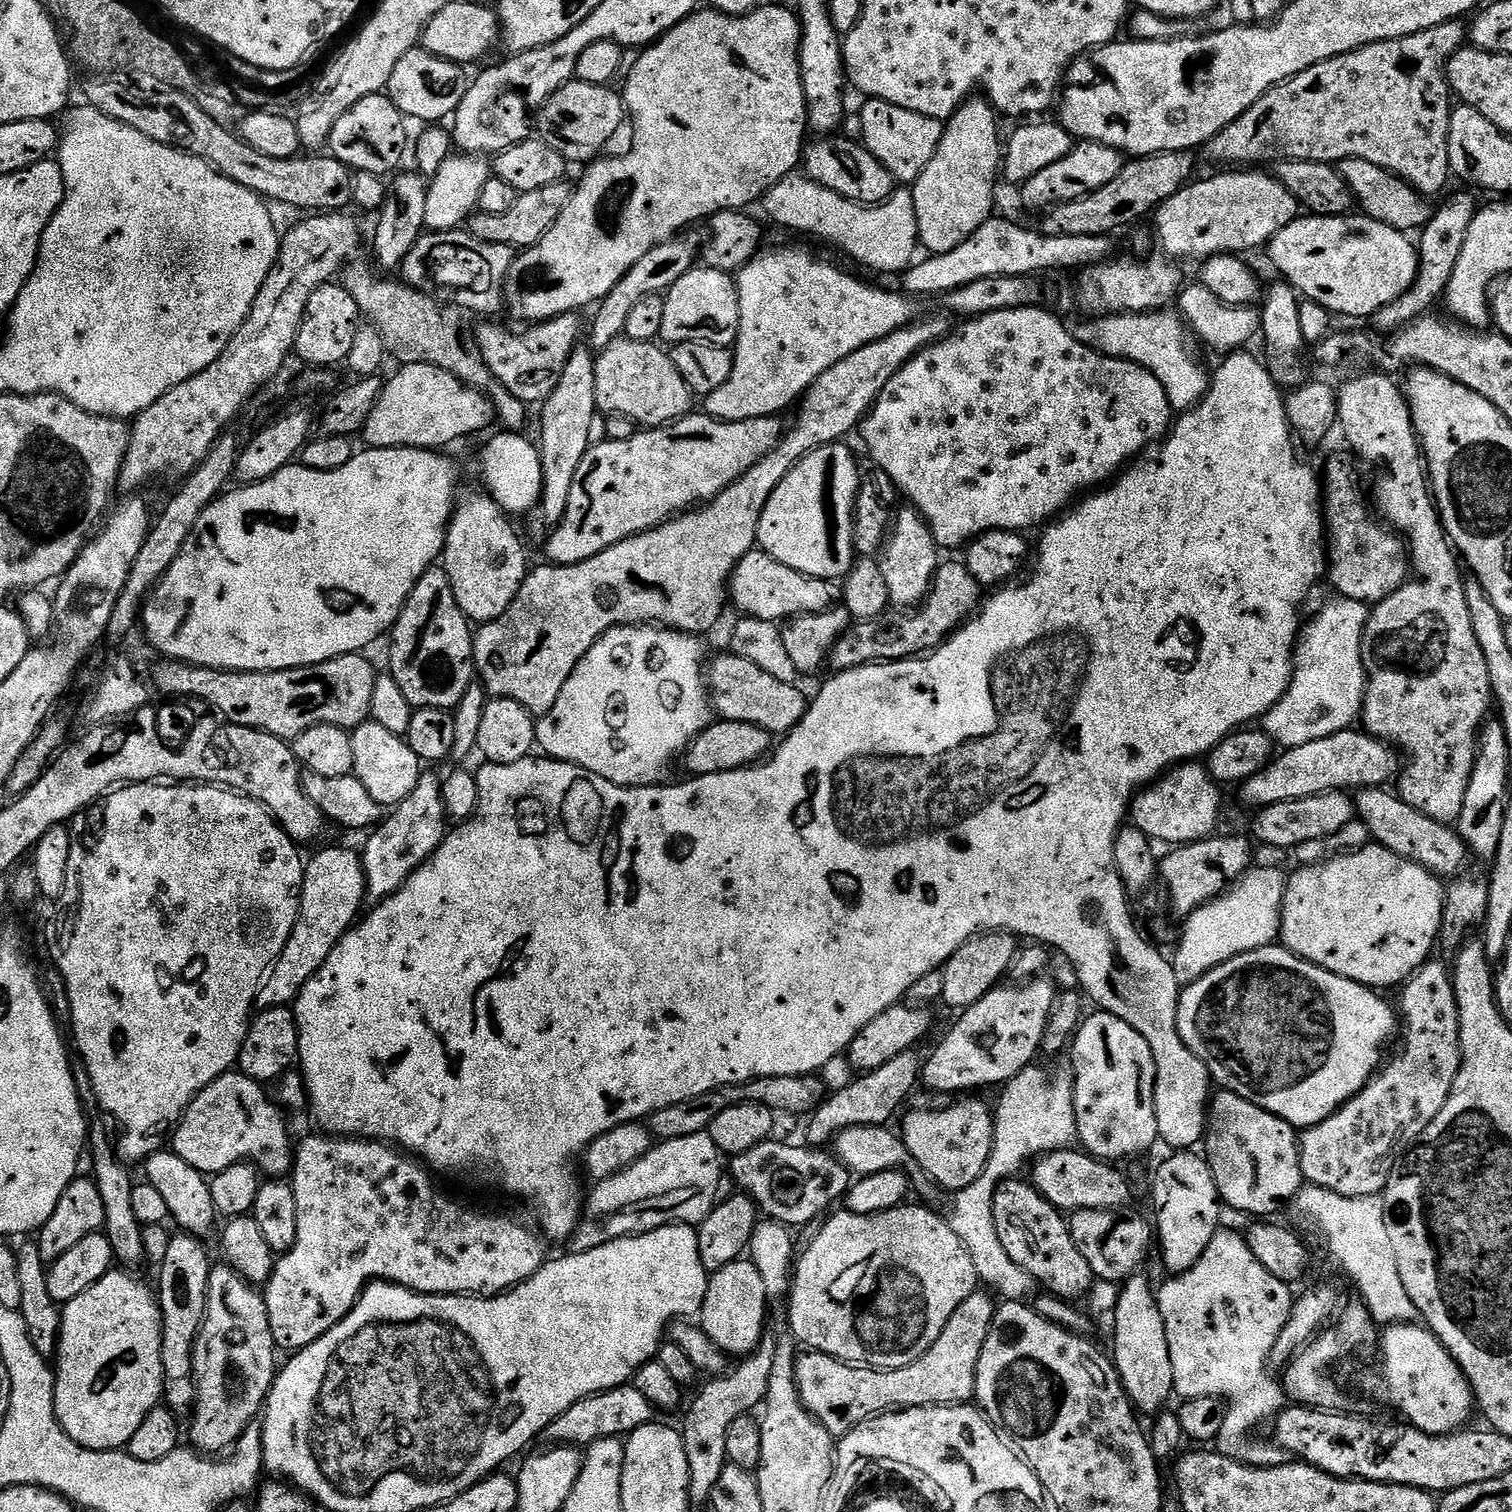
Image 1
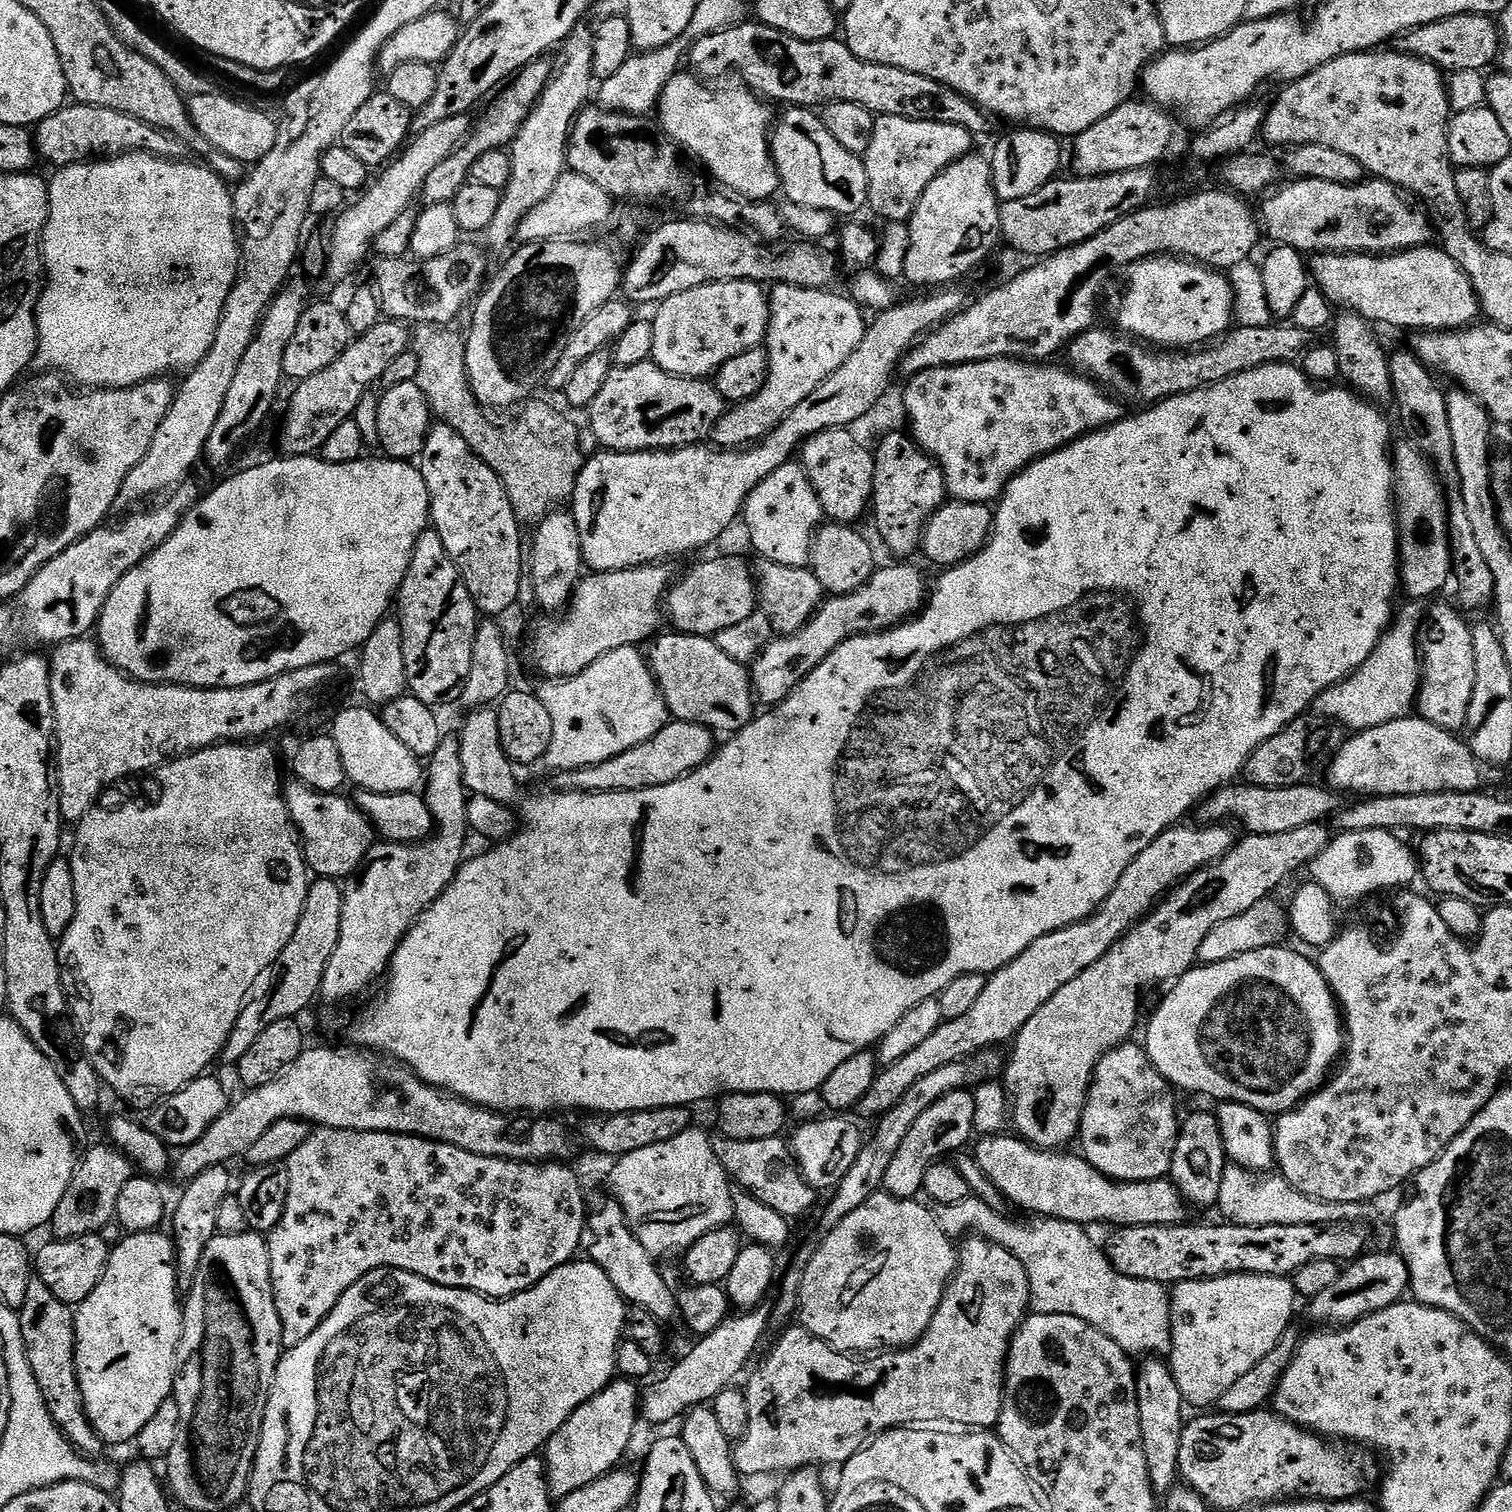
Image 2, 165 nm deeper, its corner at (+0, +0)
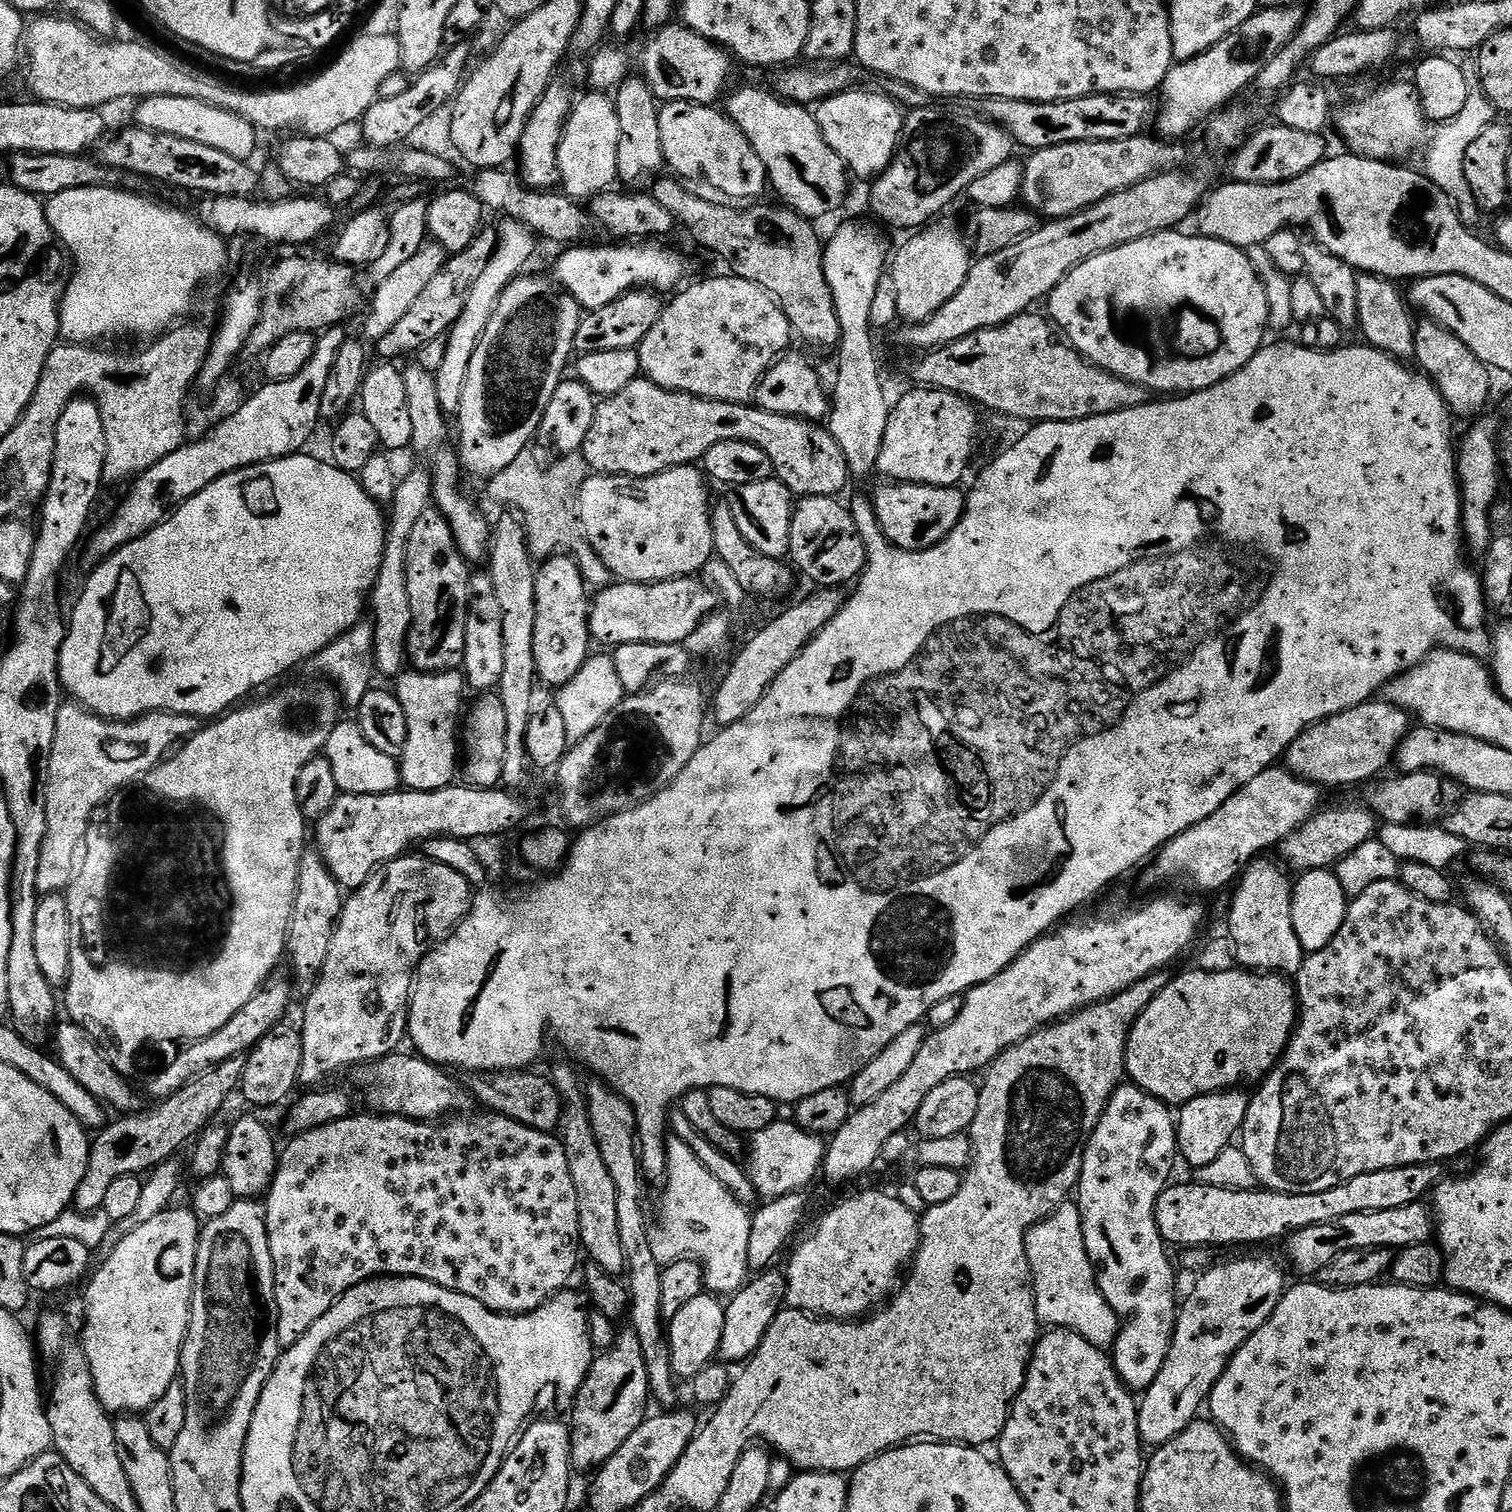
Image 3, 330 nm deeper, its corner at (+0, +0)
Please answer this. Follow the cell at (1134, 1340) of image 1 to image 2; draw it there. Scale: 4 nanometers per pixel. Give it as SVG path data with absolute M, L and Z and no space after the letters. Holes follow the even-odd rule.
M1148 1358L1144 1362L1144 1365L1136 1368L1138 1418L1142 1422L1142 1446L1146 1454L1146 1470L1150 1474L1152 1491L1157 1497L1163 1498L1174 1486L1180 1470L1178 1446L1186 1423L1186 1415L1184 1416L1186 1401L1174 1382L1171 1367L1163 1359Z

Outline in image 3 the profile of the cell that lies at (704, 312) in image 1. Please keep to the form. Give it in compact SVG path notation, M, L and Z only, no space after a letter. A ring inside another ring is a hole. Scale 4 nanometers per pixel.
M735 274L727 275L689 283L680 290L685 292L677 291L677 296L663 305L658 322L650 326L650 334L642 338L638 349L643 379L671 392L685 392L718 402L746 404L755 397L756 387L770 366L789 351L788 343L794 340L794 333L783 308L767 290Z

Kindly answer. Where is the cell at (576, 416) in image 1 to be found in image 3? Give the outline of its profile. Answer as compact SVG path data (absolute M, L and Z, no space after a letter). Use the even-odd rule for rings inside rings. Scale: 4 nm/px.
M551 556L537 567L536 581L534 582L534 662L536 674L541 681L553 684L553 689L559 690L563 684L570 682L582 670L588 661L590 649L588 644L593 643L592 631L588 628L588 614L590 611L590 588L584 583L582 570L569 556Z

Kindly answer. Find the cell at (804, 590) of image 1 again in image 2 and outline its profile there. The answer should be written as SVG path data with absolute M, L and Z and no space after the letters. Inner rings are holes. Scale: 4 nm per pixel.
M720 556L717 560L704 560L696 564L684 577L677 579L666 593L666 616L672 619L671 627L686 636L711 636L750 618L758 611L756 578L750 564L736 556Z

